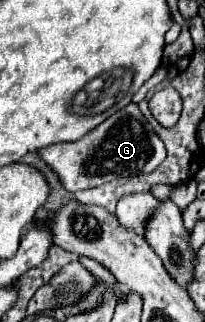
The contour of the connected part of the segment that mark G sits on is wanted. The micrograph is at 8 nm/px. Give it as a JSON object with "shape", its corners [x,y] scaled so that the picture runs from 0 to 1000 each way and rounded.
{"shape":[[[654,320],[556,351],[537,370],[517,370],[517,382],[488,382],[488,394],[439,407],[439,419],[410,419],[361,444],[283,444],[263,457],[215,457],[176,475],[234,519],[273,531],[302,581],[341,599],[478,581],[576,550],[732,537],[810,494],[800,444],[741,407],[732,382],[702,370],[673,326]]]}

